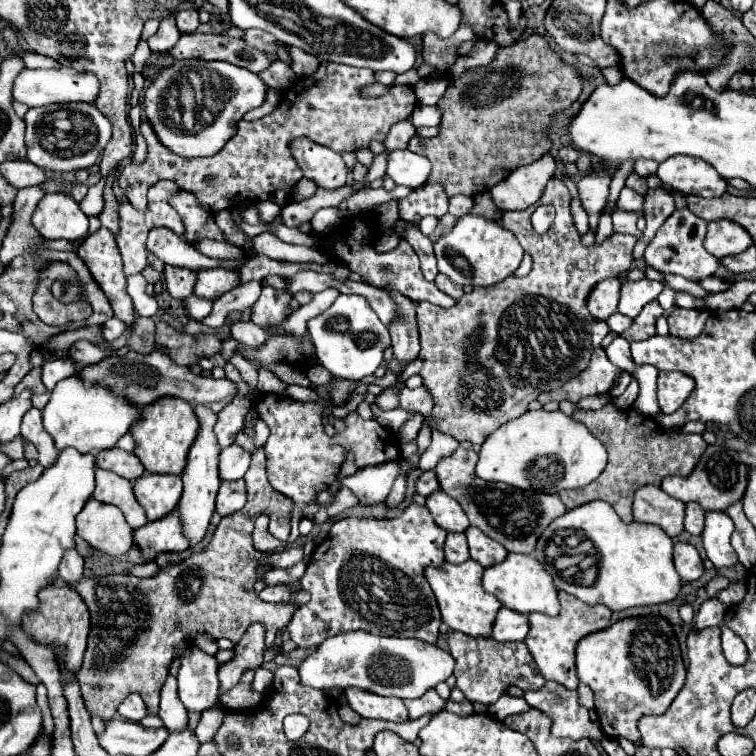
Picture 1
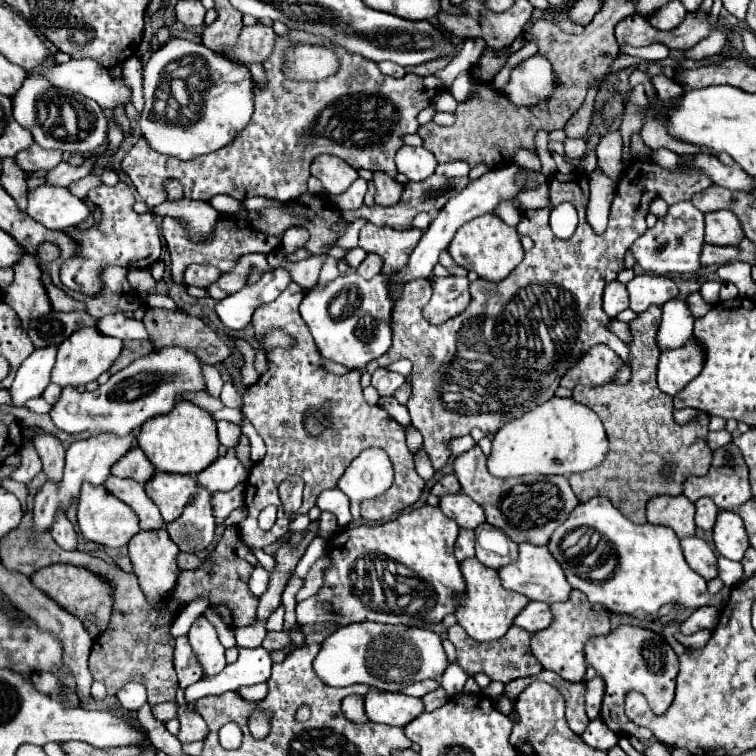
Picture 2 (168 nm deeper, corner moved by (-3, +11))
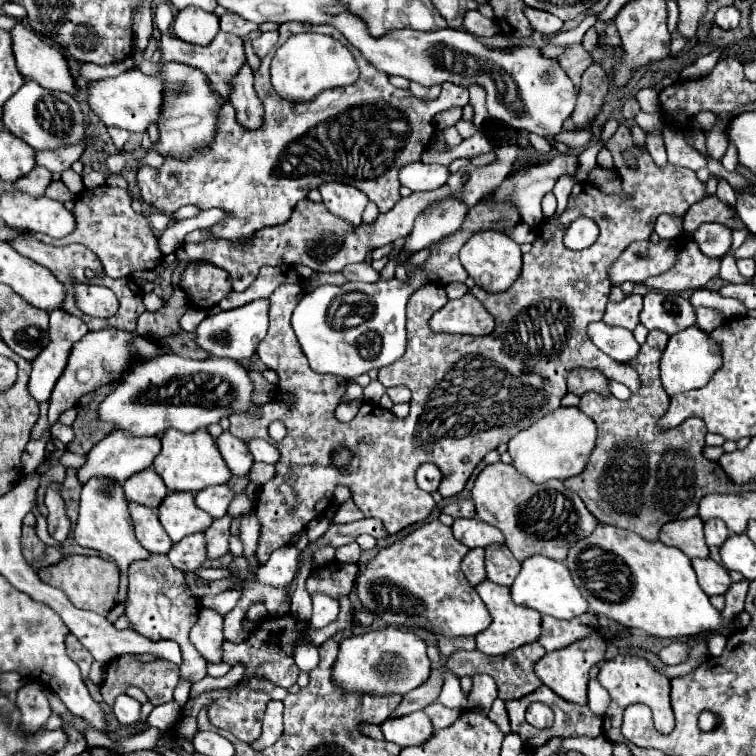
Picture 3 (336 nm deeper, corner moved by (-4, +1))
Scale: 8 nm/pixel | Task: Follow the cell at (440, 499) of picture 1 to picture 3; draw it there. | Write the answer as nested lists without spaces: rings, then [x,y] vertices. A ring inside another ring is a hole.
[[[476,517],[474,519],[456,519],[452,525],[452,531],[454,531],[454,537],[470,549],[474,549],[474,547],[486,549],[490,545],[504,545],[504,535],[496,527],[484,523]]]

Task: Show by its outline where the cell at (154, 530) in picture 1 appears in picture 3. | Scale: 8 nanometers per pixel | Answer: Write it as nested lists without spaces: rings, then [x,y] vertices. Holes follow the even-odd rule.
[[[150,555],[150,559],[130,565],[128,599],[126,599],[126,617],[130,629],[134,629],[138,635],[150,641],[160,641],[160,639],[176,641],[180,645],[183,659],[179,666],[179,676],[182,679],[190,679],[192,683],[206,677],[206,659],[196,651],[196,647],[188,639],[188,633],[198,619],[196,617],[198,605],[200,605],[198,599],[194,599],[194,595],[184,583],[184,573],[174,569],[168,563],[166,555]]]

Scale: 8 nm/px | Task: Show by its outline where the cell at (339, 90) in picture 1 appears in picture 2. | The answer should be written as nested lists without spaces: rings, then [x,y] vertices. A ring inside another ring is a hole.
[[[289,31],[289,37],[277,37],[271,57],[263,63],[263,67],[267,71],[267,85],[263,89],[255,87],[253,117],[247,123],[247,127],[243,129],[243,133],[239,133],[239,137],[235,137],[235,141],[231,141],[229,145],[225,145],[219,151],[213,151],[209,155],[195,157],[189,161],[179,161],[179,163],[173,163],[171,155],[163,155],[163,153],[157,153],[155,149],[151,149],[145,139],[139,139],[131,147],[131,151],[125,155],[125,159],[121,163],[121,169],[123,169],[123,173],[127,173],[127,177],[135,185],[139,197],[149,207],[155,207],[165,201],[163,181],[167,177],[181,179],[183,187],[185,187],[185,195],[189,199],[199,199],[199,201],[209,201],[217,193],[227,193],[239,201],[249,197],[249,193],[263,195],[263,197],[277,199],[277,201],[291,201],[305,193],[307,179],[309,179],[309,165],[319,153],[333,153],[355,169],[359,169],[359,167],[369,169],[369,171],[383,169],[391,177],[397,175],[393,157],[395,157],[395,151],[403,145],[401,135],[417,131],[417,127],[419,127],[417,113],[421,109],[425,109],[431,103],[431,97],[435,95],[435,91],[445,89],[445,85],[439,83],[433,75],[419,77],[419,75],[409,73],[401,79],[387,77],[379,71],[377,63],[373,63],[365,57],[359,57],[359,55],[345,53],[343,49],[333,49],[333,53],[339,59],[339,69],[335,75],[321,79],[321,81],[293,81],[283,71],[283,53],[287,47],[301,45],[301,43],[303,43],[301,31]]]

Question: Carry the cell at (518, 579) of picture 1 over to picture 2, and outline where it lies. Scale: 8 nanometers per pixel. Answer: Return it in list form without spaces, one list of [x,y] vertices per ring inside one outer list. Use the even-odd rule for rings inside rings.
[[[521,543],[519,545],[517,559],[513,563],[505,565],[503,569],[499,569],[499,577],[501,577],[501,583],[503,583],[505,589],[517,591],[531,601],[557,603],[557,601],[567,601],[567,597],[571,593],[571,585],[567,583],[561,565],[553,559],[549,549],[547,547],[537,547],[537,545],[531,545],[531,543]]]

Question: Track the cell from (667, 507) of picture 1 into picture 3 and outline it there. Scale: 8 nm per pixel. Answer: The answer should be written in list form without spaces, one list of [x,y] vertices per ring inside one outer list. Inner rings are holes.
[[[700,517],[666,523],[660,531],[660,541],[668,547],[678,547],[690,559],[706,559],[710,555],[710,549],[704,541],[704,523]]]

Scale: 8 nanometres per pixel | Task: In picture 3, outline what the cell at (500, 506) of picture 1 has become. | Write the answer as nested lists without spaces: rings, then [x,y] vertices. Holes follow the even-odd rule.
[[[504,463],[488,465],[478,475],[472,489],[472,501],[476,505],[476,515],[504,533],[506,547],[518,561],[524,561],[532,555],[566,561],[570,547],[598,527],[598,519],[586,509],[574,491],[568,491],[562,485],[562,481],[538,485],[526,479],[512,465]]]

